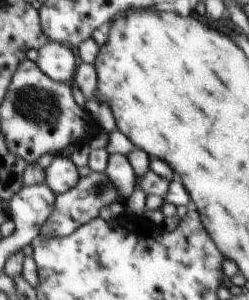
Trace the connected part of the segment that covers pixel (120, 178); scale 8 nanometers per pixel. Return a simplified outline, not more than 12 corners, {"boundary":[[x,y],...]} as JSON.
{"boundary":[[110,154],[103,172],[123,204],[137,181],[128,160]]}

